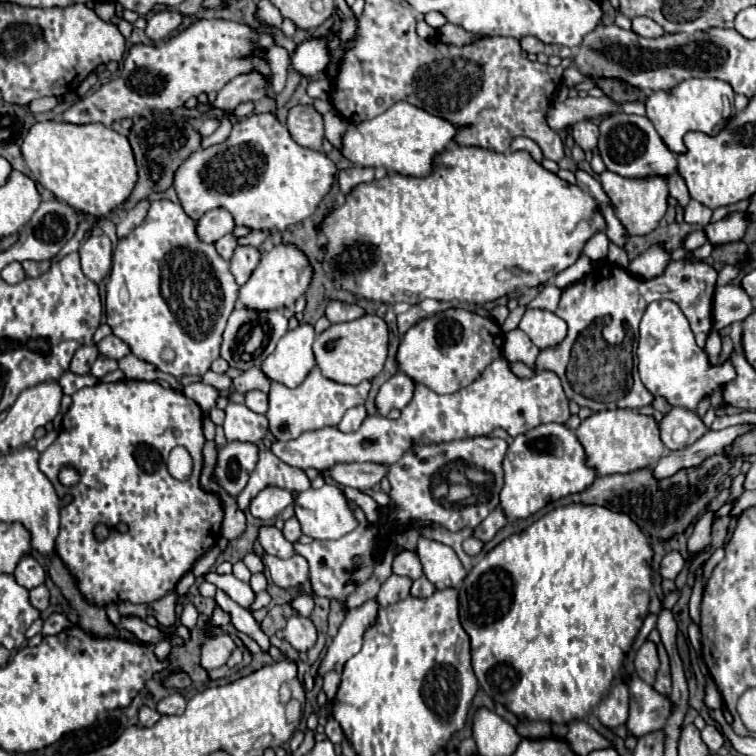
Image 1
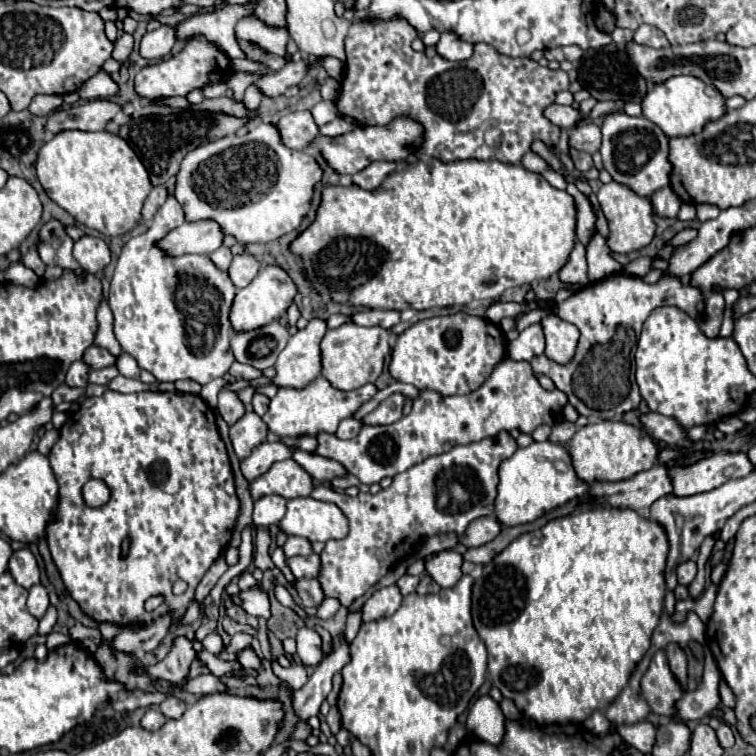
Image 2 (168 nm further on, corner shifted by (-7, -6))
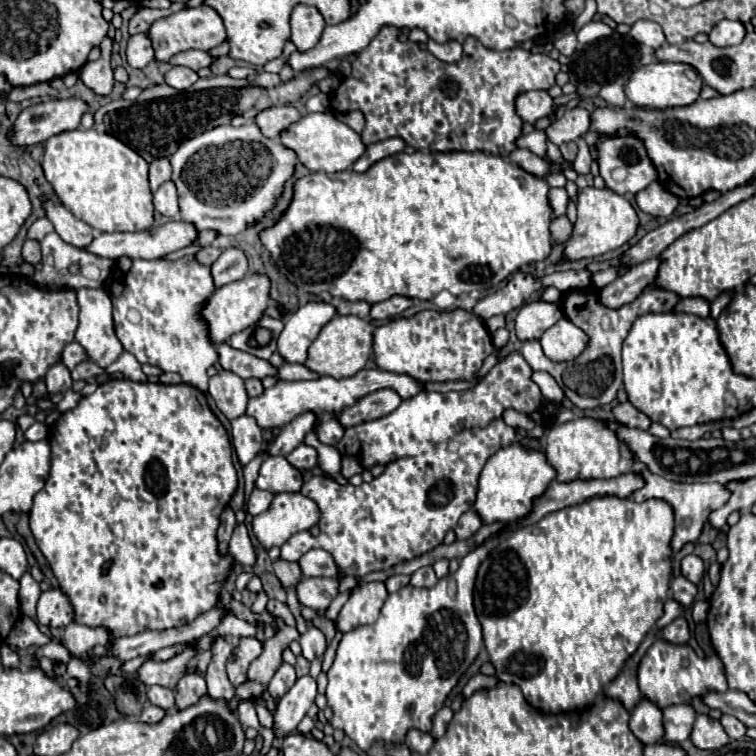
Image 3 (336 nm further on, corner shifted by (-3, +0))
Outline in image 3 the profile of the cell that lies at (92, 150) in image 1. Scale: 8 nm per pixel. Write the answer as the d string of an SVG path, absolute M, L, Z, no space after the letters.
M73 129L47 139L43 149L45 179L77 219L103 233L141 231L153 225L147 163L125 143L95 129Z

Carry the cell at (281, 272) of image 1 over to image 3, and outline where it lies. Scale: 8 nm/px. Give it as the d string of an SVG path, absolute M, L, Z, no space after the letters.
M261 273L245 275L243 279L229 283L227 287L219 287L211 295L211 299L207 301L207 305L203 309L203 317L209 323L211 341L217 343L217 345L225 343L225 341L229 341L229 337L233 333L239 333L239 331L255 325L267 309L269 293L271 293L271 279L267 275L261 275Z

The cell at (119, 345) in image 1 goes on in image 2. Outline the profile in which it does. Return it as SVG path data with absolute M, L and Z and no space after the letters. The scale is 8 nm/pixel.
M91 345L85 349L83 353L83 363L87 363L91 369L103 369L107 365L115 365L115 357L111 357L111 353L107 353L105 349L99 349L97 345Z

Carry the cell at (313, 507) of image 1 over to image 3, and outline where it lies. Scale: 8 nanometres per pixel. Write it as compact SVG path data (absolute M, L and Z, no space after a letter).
M277 493L269 511L265 511L253 519L253 533L259 539L259 543L265 549L269 549L273 545L281 547L291 535L295 535L297 531L307 531L317 523L319 523L319 507L313 499L307 499L301 493Z

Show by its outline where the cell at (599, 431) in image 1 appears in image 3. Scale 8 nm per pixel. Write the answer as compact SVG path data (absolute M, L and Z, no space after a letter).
M581 417L563 425L553 425L547 433L545 455L547 461L555 467L559 481L619 477L623 473L629 473L631 463L635 463L633 451L627 447L627 443L619 443L615 431L607 427L607 421L593 417Z

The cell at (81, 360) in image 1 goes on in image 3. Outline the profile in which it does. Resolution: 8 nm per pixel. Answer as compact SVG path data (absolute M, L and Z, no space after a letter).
M57 363L55 367L51 367L47 371L45 383L47 383L47 389L49 389L51 395L53 393L65 393L71 387L71 383L73 383L71 371L67 367L63 367L63 363Z

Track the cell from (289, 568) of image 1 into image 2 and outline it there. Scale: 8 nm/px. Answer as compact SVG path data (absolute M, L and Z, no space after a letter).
M297 579L297 593L301 597L303 607L319 607L325 599L321 583L317 579Z

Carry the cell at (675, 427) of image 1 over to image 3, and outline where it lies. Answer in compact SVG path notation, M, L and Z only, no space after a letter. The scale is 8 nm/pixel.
M629 401L617 405L613 409L613 413L615 413L615 419L627 427L637 427L643 431L647 431L651 427L651 419L647 415L643 415L643 411L639 411L637 407L633 407Z

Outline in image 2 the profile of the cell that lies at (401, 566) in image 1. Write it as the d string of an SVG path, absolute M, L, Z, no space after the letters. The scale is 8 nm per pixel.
M403 575L399 581L397 581L397 587L403 595L409 595L415 591L415 587L419 585L419 577L411 577L411 575Z

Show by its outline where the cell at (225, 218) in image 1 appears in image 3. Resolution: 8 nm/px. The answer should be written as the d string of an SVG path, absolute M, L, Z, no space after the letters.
M169 221L161 227L151 227L149 231L135 231L135 233L101 233L93 239L93 243L87 247L87 251L107 257L107 259L119 259L119 257L131 257L131 259L159 259L165 257L173 251L179 251L183 247L193 245L197 239L197 229L193 223L183 223L183 221Z

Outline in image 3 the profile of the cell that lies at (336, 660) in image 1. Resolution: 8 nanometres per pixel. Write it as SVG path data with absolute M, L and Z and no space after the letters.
M303 675L295 681L295 685L277 701L275 725L273 731L279 737L285 737L295 731L299 721L307 715L317 695L317 683L311 675Z

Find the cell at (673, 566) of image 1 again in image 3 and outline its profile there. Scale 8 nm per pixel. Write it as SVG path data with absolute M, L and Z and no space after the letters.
M685 555L681 559L681 575L691 583L699 583L703 575L703 561L697 555Z

